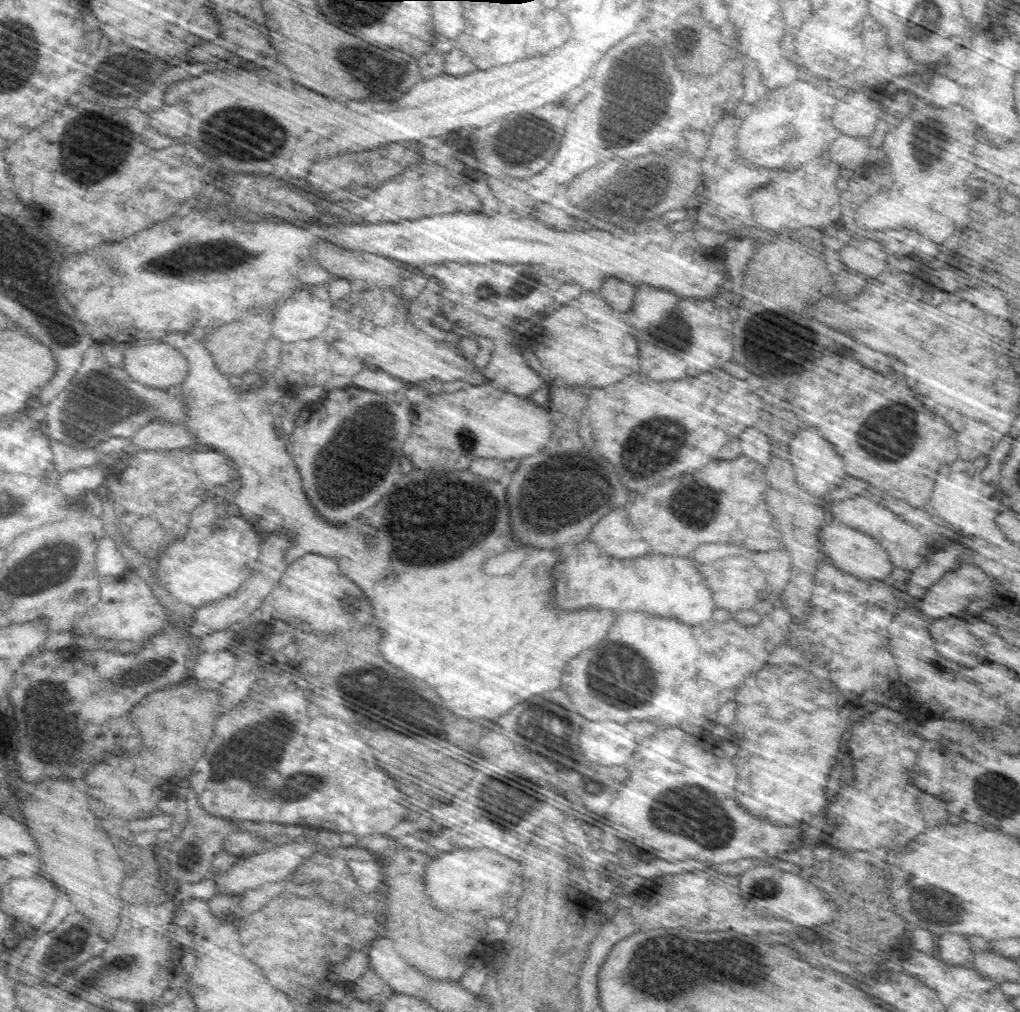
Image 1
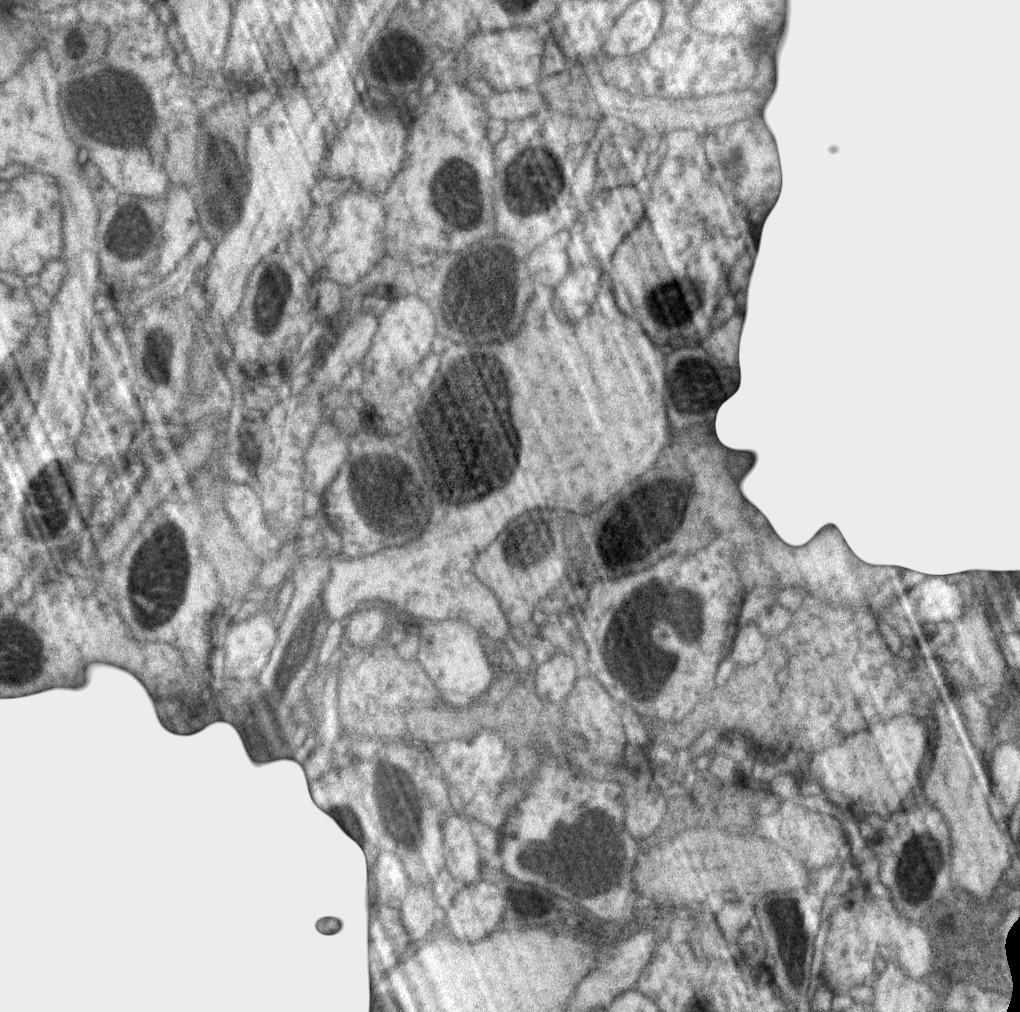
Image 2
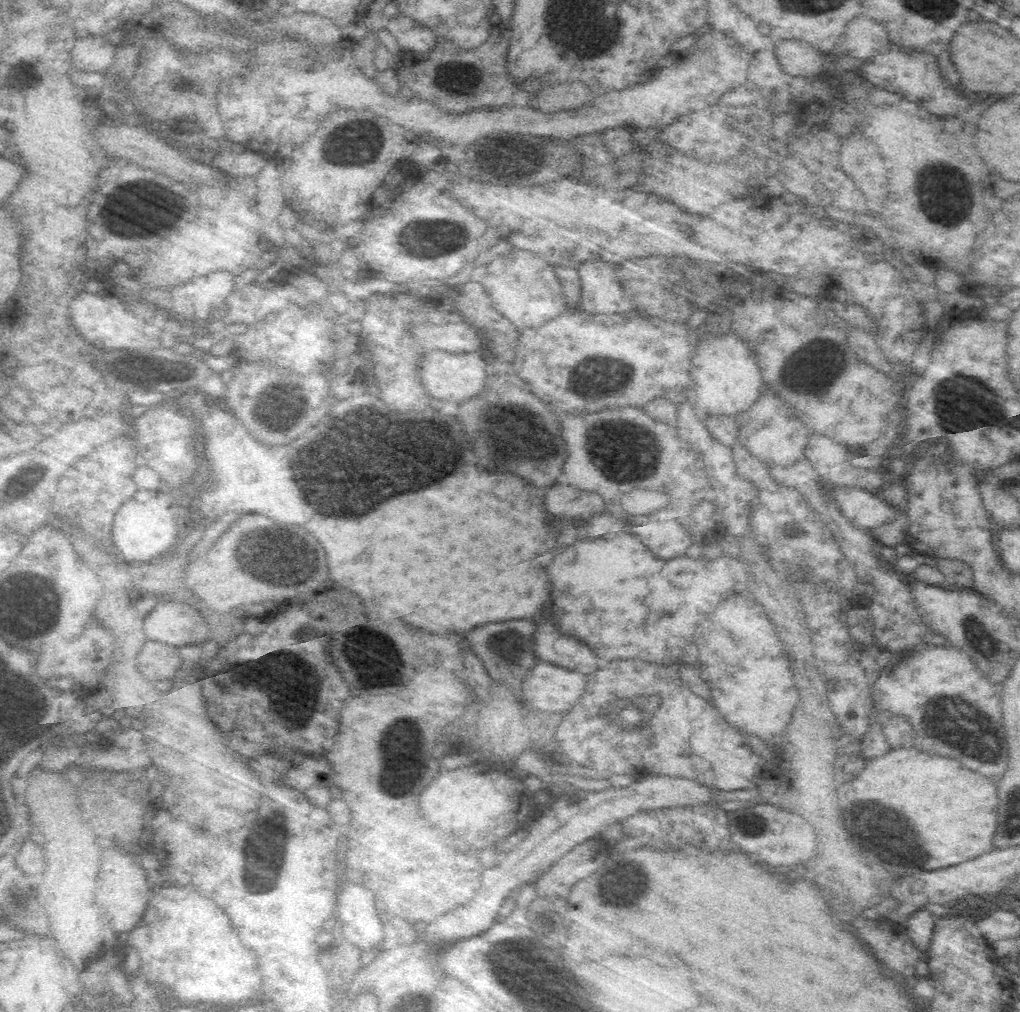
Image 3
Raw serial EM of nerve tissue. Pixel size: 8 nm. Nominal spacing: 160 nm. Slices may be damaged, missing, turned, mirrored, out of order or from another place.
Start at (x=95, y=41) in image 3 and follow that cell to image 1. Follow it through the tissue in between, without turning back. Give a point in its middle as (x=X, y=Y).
(x=172, y=119)

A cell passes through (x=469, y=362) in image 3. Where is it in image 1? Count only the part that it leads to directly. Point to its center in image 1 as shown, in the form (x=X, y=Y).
(x=452, y=429)

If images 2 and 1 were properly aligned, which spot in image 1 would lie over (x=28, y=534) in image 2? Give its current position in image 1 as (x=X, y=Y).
(x=213, y=120)

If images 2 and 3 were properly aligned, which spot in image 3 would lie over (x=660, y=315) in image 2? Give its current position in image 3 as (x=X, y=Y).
(x=564, y=606)

